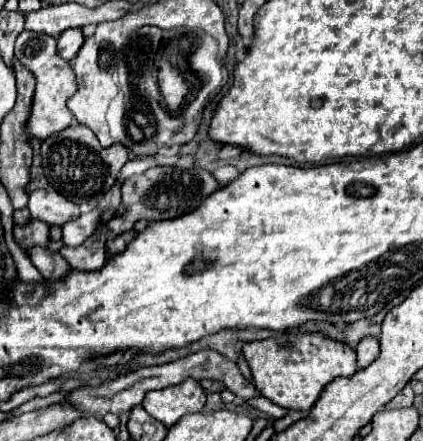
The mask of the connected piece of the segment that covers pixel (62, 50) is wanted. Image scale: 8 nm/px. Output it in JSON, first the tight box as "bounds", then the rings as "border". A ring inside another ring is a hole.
{"bounds":[58,28,84,60],"border":[[[70,28],[58,36],[58,56],[64,60],[74,60],[78,48],[84,44],[84,36],[80,28]]]}

